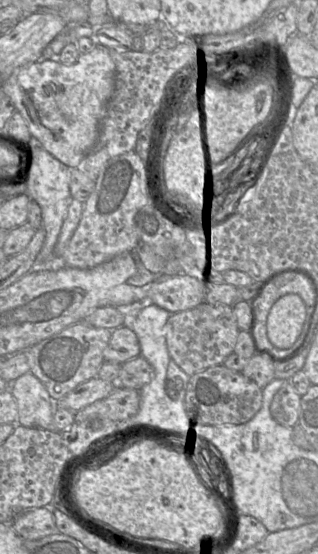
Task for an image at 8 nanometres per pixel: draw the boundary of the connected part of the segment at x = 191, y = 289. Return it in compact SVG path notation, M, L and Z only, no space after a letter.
M186 274L173 275L155 283L147 298L170 314L194 308L202 303L200 280Z

